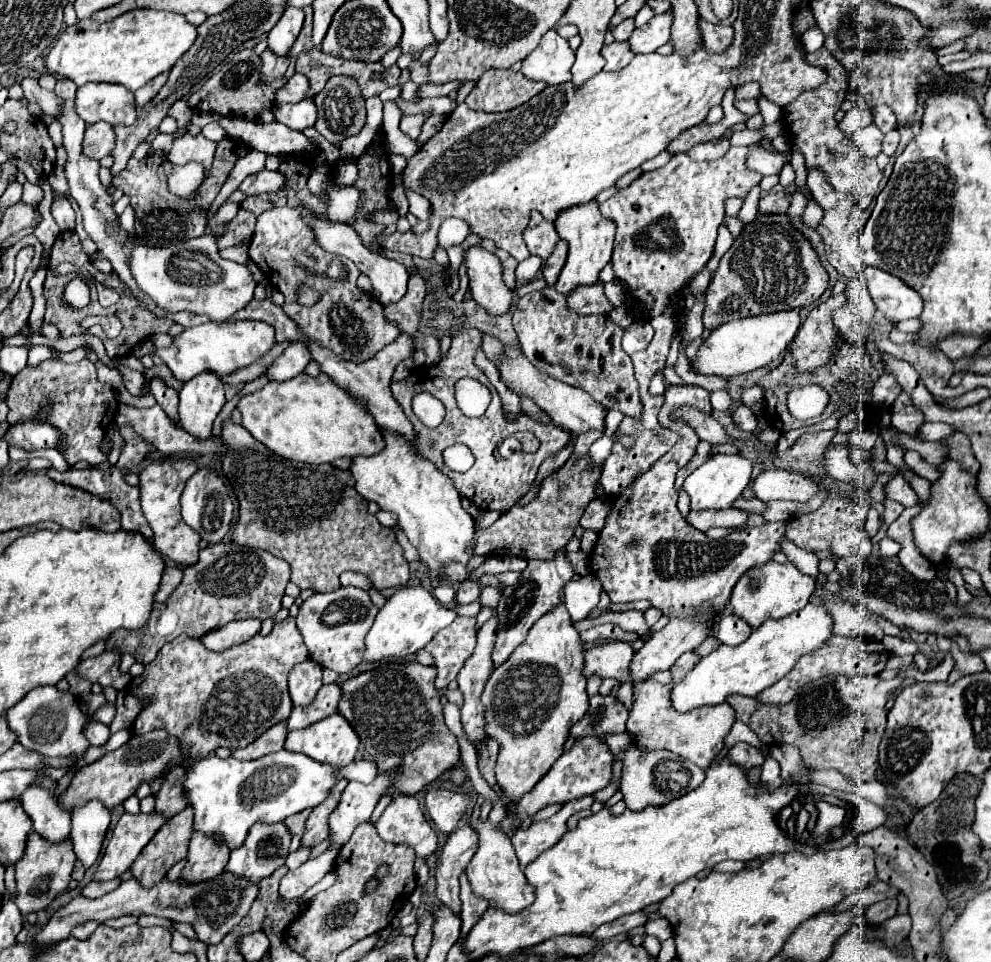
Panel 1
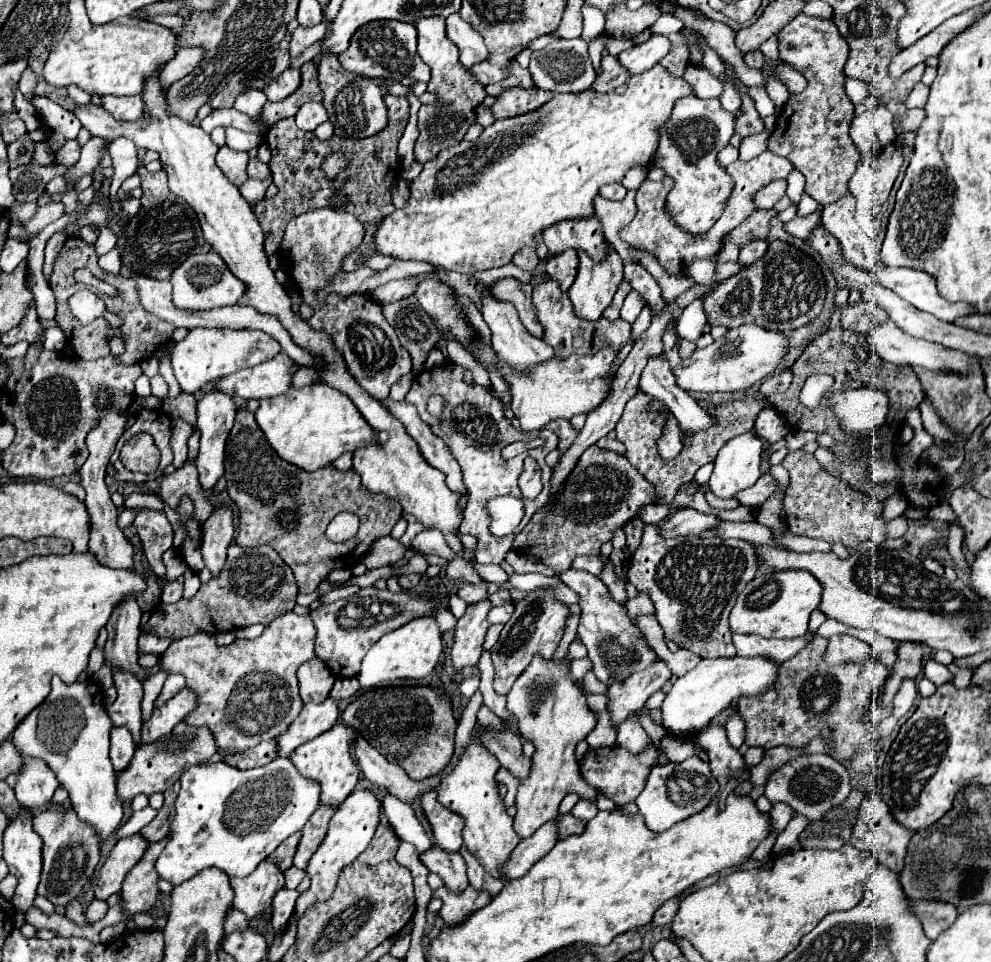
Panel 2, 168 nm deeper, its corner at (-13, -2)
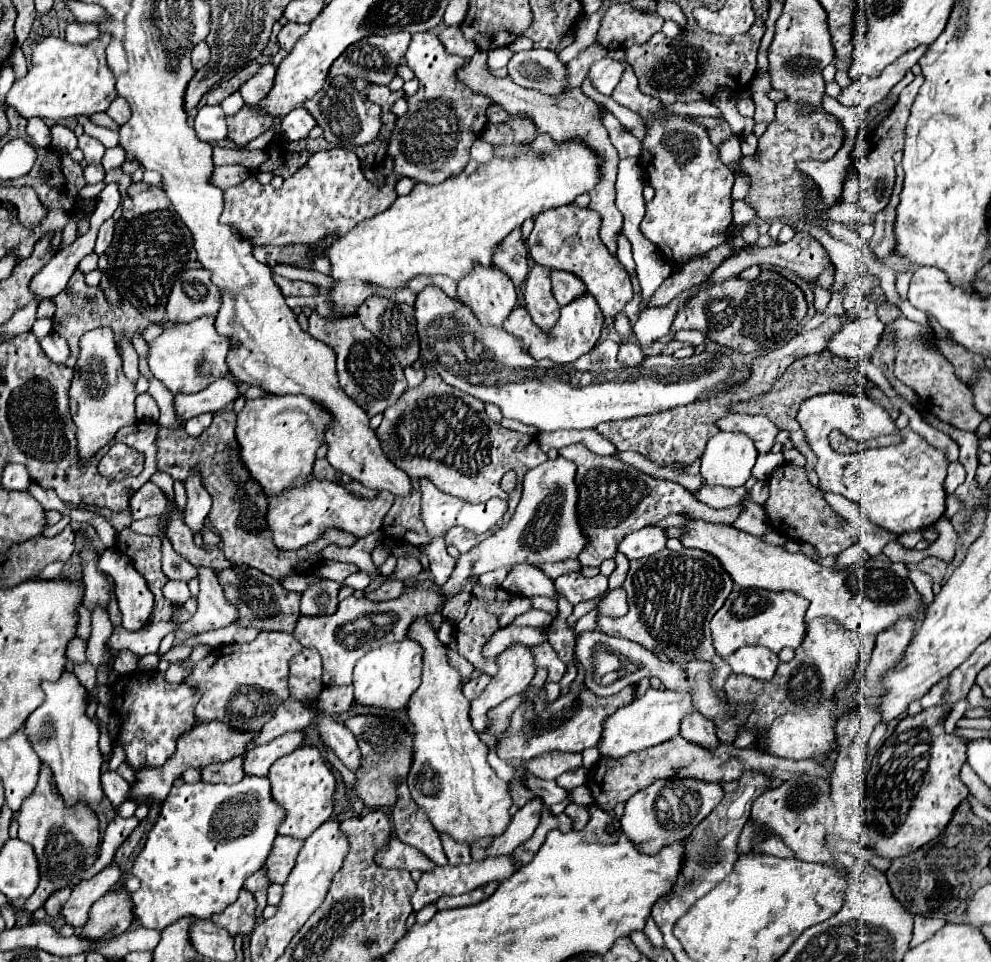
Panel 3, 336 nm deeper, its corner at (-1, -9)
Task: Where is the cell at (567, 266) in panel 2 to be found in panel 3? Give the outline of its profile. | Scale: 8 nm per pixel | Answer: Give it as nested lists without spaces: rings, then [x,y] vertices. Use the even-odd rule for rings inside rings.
[[[551,271],[551,285],[553,285],[553,295],[555,301],[559,305],[567,305],[571,303],[571,299],[579,297],[579,293],[585,293],[585,285],[583,281],[579,281],[579,277],[575,277],[573,273],[565,273],[565,271]]]

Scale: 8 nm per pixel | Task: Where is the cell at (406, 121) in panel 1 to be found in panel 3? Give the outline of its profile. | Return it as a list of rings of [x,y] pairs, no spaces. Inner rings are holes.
[[[415,33],[405,57],[407,67],[419,79],[419,91],[407,99],[409,111],[403,119],[397,119],[387,153],[395,159],[395,173],[423,183],[439,183],[459,173],[467,163],[467,147],[459,145],[467,145],[481,135],[487,123],[485,109],[491,101],[479,97],[479,93],[473,93],[455,77],[455,65],[467,59],[449,55],[437,35]]]

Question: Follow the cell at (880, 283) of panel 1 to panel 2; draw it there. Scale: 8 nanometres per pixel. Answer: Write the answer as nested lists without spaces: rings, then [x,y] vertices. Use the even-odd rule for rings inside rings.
[[[879,268],[877,276],[881,284],[891,288],[903,300],[913,304],[915,308],[933,314],[943,322],[955,322],[957,318],[975,314],[971,306],[963,302],[947,302],[937,292],[937,282],[925,270],[911,270],[911,268]]]

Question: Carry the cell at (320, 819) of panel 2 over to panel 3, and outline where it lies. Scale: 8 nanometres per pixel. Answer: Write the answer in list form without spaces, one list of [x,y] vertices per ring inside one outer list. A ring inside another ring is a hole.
[[[281,835],[275,839],[273,851],[269,853],[269,857],[265,861],[267,877],[271,883],[285,883],[287,881],[287,877],[295,865],[295,857],[301,847],[303,847],[303,841],[295,839],[295,837]]]

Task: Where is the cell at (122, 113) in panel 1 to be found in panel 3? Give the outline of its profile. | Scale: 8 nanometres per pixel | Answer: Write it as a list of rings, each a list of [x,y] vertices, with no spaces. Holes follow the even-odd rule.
[[[117,97],[111,105],[109,105],[109,109],[105,111],[117,125],[123,125],[123,121],[127,121],[127,117],[131,117],[131,111],[129,111],[129,105],[127,105],[127,101],[123,99],[123,97]]]

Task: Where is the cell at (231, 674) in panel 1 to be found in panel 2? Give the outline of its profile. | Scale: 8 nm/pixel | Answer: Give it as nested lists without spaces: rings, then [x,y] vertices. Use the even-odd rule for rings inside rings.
[[[287,612],[287,614],[275,618],[271,624],[267,624],[267,628],[263,630],[263,634],[261,634],[259,638],[255,638],[255,640],[235,640],[235,642],[229,644],[229,646],[217,646],[213,634],[193,634],[193,636],[179,638],[179,640],[175,640],[175,642],[167,648],[167,652],[163,654],[163,658],[161,658],[161,660],[163,660],[163,666],[161,666],[161,668],[167,670],[169,674],[183,674],[185,680],[187,680],[187,686],[193,688],[193,690],[197,692],[197,696],[199,696],[199,706],[185,718],[185,722],[187,722],[189,726],[207,726],[207,728],[215,734],[215,740],[217,740],[217,746],[219,746],[219,748],[231,748],[231,750],[235,750],[235,752],[243,752],[243,750],[247,750],[247,748],[257,746],[257,744],[263,742],[263,740],[273,740],[275,736],[283,734],[283,732],[289,728],[289,724],[295,720],[295,716],[301,712],[303,700],[299,698],[299,682],[297,682],[295,672],[297,672],[297,668],[299,668],[303,662],[307,662],[309,658],[315,656],[315,646],[313,646],[313,644],[315,644],[315,626],[313,626],[309,614],[299,616],[299,614],[295,614],[295,612]]]

